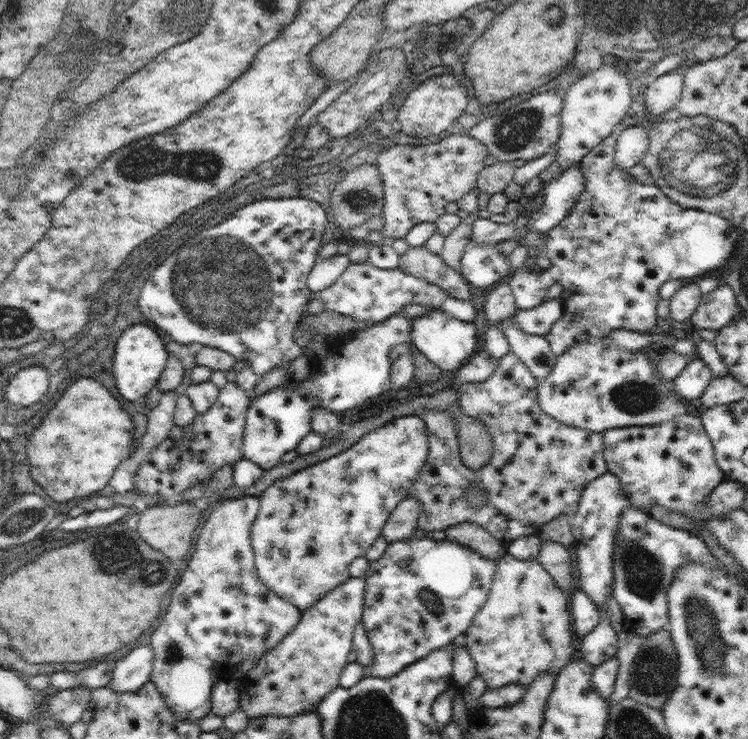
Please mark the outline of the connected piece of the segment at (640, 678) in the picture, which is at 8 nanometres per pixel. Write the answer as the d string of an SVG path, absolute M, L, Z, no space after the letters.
M662 628L648 635L630 668L629 697L636 700L638 704L661 709L676 688L678 667L678 654L668 628Z

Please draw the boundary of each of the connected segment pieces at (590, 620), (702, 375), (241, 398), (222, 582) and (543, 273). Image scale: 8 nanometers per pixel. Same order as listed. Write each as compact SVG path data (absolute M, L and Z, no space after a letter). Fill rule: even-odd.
M576 590L569 597L575 642L579 645L584 636L600 623L600 612L584 592Z
M697 356L694 360L688 362L688 366L675 378L674 389L678 391L678 395L682 399L700 398L704 394L704 390L706 390L710 380L714 377L710 366L706 365Z
M235 382L226 383L219 389L218 398L208 411L197 412L192 424L186 427L175 424L168 437L150 451L133 476L132 491L162 496L159 504L176 505L194 486L212 479L224 466L236 465L244 459L242 442L250 401L244 389Z
M248 494L232 500L221 499L213 505L210 518L196 542L196 551L190 561L182 564L184 572L171 594L164 622L150 636L150 646L155 654L150 681L156 683L156 689L178 719L200 722L211 711L212 689L220 680L222 670L234 668L250 658L263 658L264 652L280 644L303 618L296 605L272 592L258 577L251 543L251 527L258 510L259 498Z
M528 257L522 268L518 268L514 273L510 274L507 279L510 282L510 290L515 298L518 309L530 310L540 306L548 299L548 288L555 282L548 270L543 270L537 263L537 257Z

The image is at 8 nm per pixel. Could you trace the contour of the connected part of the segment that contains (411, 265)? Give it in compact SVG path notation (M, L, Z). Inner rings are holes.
M426 245L408 247L406 253L399 255L399 268L417 278L441 286L453 297L470 300L470 284L457 271L446 264L440 254L435 254Z

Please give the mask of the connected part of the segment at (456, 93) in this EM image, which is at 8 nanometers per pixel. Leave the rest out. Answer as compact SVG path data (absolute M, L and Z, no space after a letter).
M437 76L422 82L420 86L410 92L400 107L400 114L396 118L396 126L400 132L410 136L436 136L448 131L466 110L468 106L468 90L460 86L452 76Z

